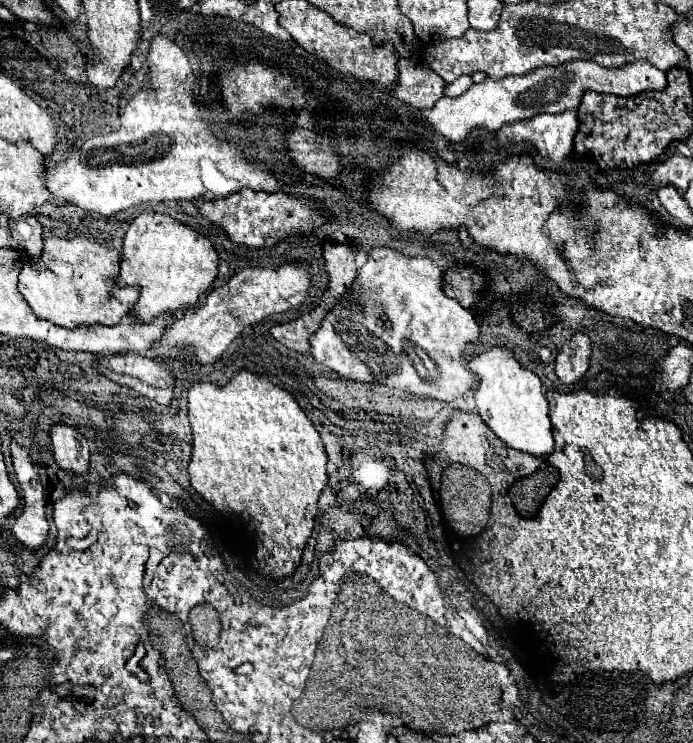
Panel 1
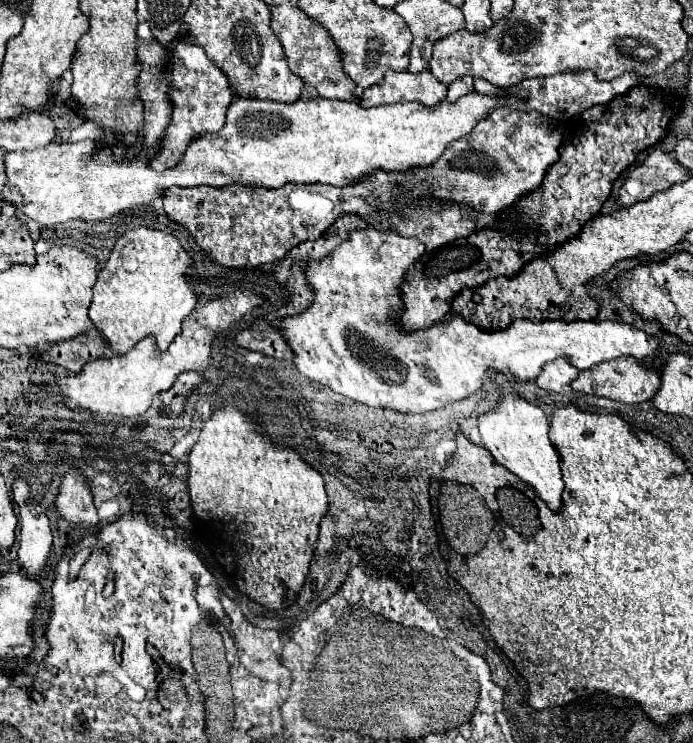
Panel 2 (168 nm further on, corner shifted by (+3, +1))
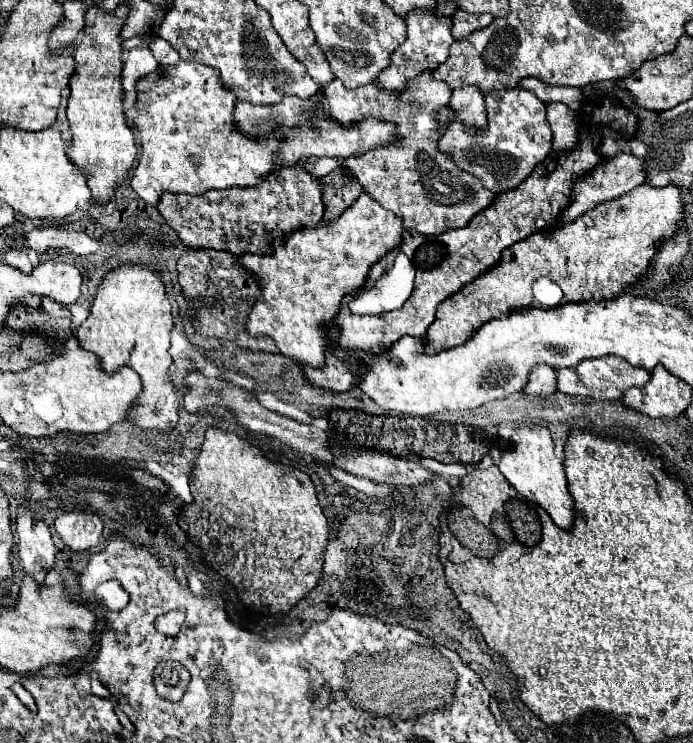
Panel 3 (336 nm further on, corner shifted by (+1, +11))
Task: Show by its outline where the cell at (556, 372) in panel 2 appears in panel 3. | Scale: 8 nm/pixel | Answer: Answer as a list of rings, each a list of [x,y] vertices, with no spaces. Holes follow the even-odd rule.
[[[535,365],[523,391],[535,397],[549,397],[557,391],[557,369],[551,365]]]

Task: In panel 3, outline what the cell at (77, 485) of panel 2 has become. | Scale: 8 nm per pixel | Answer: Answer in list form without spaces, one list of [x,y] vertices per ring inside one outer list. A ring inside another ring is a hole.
[[[89,509],[69,511],[55,517],[55,531],[71,551],[85,551],[99,545],[103,521]]]

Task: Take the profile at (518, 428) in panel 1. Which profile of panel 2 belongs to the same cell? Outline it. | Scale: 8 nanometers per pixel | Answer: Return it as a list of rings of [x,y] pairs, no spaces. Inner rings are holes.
[[[493,375],[493,383],[501,387],[501,403],[491,413],[479,417],[479,433],[485,449],[493,455],[493,459],[519,477],[539,499],[547,503],[547,507],[557,513],[561,511],[563,479],[559,467],[559,455],[549,441],[549,423],[543,409],[535,403],[521,399],[505,375]]]

